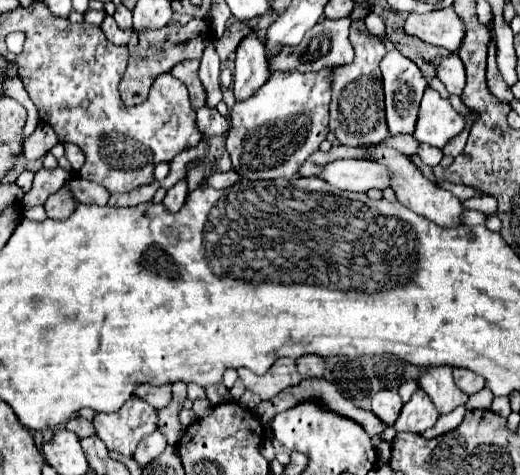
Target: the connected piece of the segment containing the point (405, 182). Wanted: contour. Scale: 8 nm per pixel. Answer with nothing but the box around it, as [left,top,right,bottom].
[365,146,463,228]

